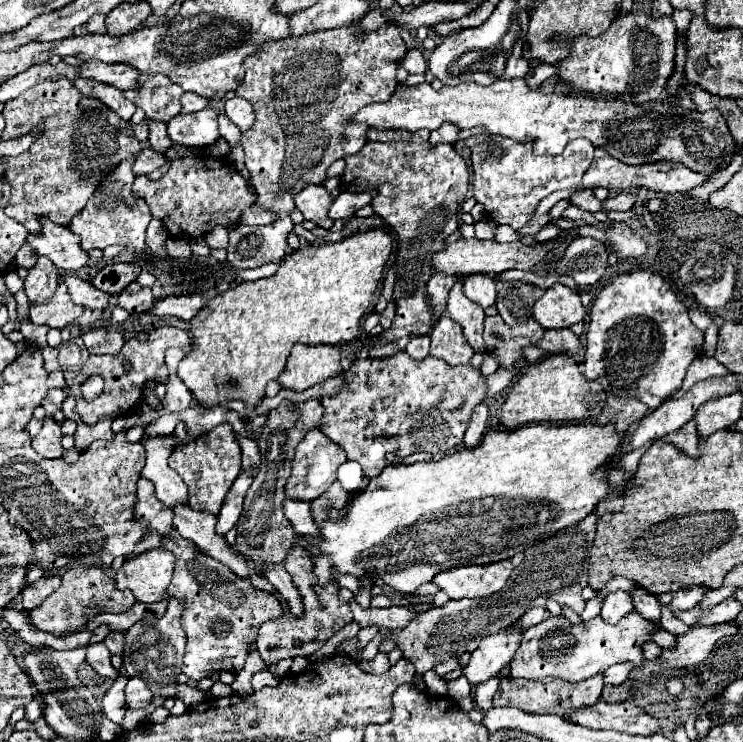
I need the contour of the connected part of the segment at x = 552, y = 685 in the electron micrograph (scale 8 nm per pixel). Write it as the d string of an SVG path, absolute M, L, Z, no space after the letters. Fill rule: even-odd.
M597 674L585 682L565 682L559 678L549 680L525 680L525 678L501 678L499 690L495 692L493 706L513 706L529 714L571 714L575 708L591 706L601 698L603 692L603 676Z

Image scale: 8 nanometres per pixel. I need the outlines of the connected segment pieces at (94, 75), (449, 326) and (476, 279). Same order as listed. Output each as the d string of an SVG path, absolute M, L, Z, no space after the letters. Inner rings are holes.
M99 60L85 62L79 70L79 78L91 78L119 90L135 88L135 80L139 76L139 72L135 72L135 68L127 68L127 64L103 64Z
M443 314L437 320L429 338L431 338L431 356L441 358L451 366L469 364L473 348L467 344L463 328L455 324L455 320L451 320L447 314Z
M471 274L463 276L463 292L469 300L477 302L479 306L487 308L493 306L497 300L495 280L489 274Z

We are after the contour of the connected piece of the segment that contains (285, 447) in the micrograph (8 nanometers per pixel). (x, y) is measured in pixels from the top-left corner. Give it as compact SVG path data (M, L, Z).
M309 398L305 402L291 402L283 400L277 410L273 410L263 426L261 438L259 438L259 454L261 454L261 466L259 474L255 476L247 496L243 514L237 522L237 542L235 548L249 556L255 564L257 574L261 576L261 568L265 562L269 564L281 564L283 556L291 550L295 542L295 530L289 524L289 520L283 514L283 498L285 498L285 484L291 476L291 460L295 454L295 446L303 440L303 436L317 428L323 416L321 398Z

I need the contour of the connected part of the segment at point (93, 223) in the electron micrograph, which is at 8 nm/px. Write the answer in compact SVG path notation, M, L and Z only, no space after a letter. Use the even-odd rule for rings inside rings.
M129 156L119 162L119 166L99 182L93 196L87 200L85 208L71 218L69 230L81 236L81 248L89 252L91 248L107 248L111 244L125 244L129 250L143 252L145 250L145 230L151 220L151 210L137 194L133 194L131 186L135 180L135 174L131 170L135 162L135 156Z

